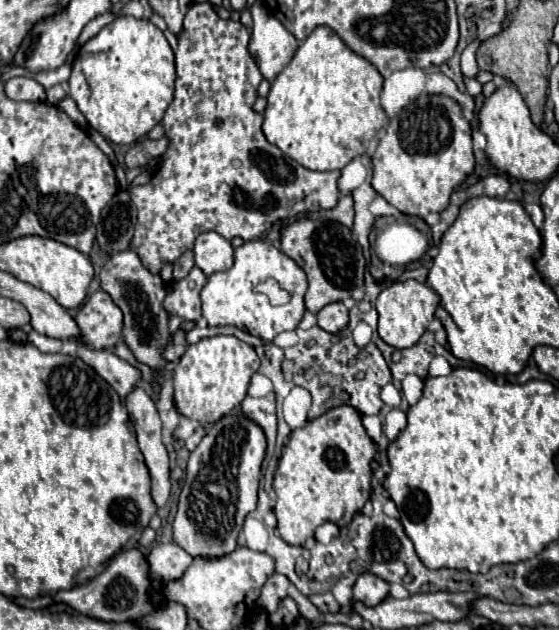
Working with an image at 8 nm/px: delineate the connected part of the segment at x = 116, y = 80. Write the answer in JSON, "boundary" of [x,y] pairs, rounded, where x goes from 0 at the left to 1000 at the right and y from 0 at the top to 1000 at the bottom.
{"boundary":[[[211,25],[140,79],[122,133],[125,156],[136,159],[140,175],[154,184],[157,197],[168,206],[175,206],[190,222],[204,229],[240,229],[290,194],[297,171],[308,165],[313,127],[313,89],[293,54],[268,32]]]}

